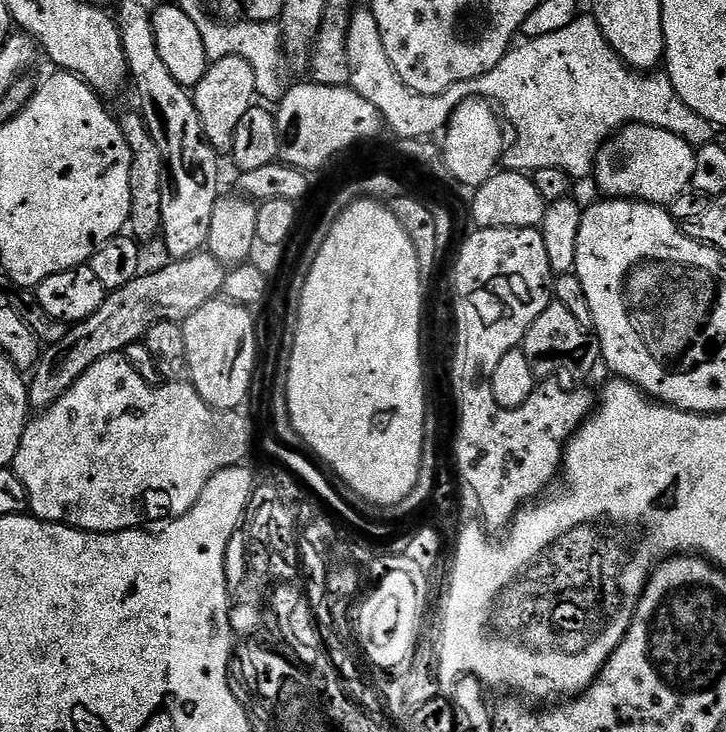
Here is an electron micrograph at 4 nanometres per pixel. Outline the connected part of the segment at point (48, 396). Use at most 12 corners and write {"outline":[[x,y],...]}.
{"outline":[[201,250],[107,293],[47,345],[28,402],[58,402],[98,358],[180,324],[224,290]]}

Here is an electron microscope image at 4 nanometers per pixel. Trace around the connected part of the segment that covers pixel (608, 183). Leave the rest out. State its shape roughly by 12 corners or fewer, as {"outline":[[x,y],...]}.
{"outline":[[626,124],[600,145],[608,198],[671,206],[691,189],[696,148]]}

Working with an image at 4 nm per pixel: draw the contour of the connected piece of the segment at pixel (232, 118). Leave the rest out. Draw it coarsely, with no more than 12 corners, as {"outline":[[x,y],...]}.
{"outline":[[246,58],[209,63],[192,92],[204,136],[231,149],[254,107]]}

